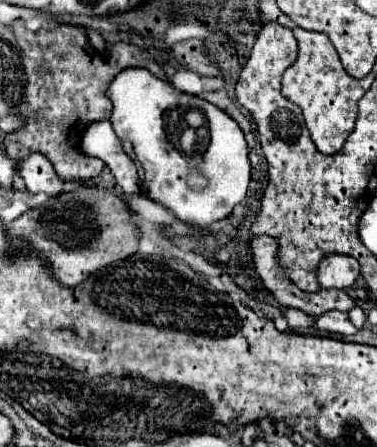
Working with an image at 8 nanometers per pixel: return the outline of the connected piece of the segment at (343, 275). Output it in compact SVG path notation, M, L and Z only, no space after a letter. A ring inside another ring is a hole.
M330 253L320 259L314 273L324 289L348 289L358 277L358 261L348 255Z

